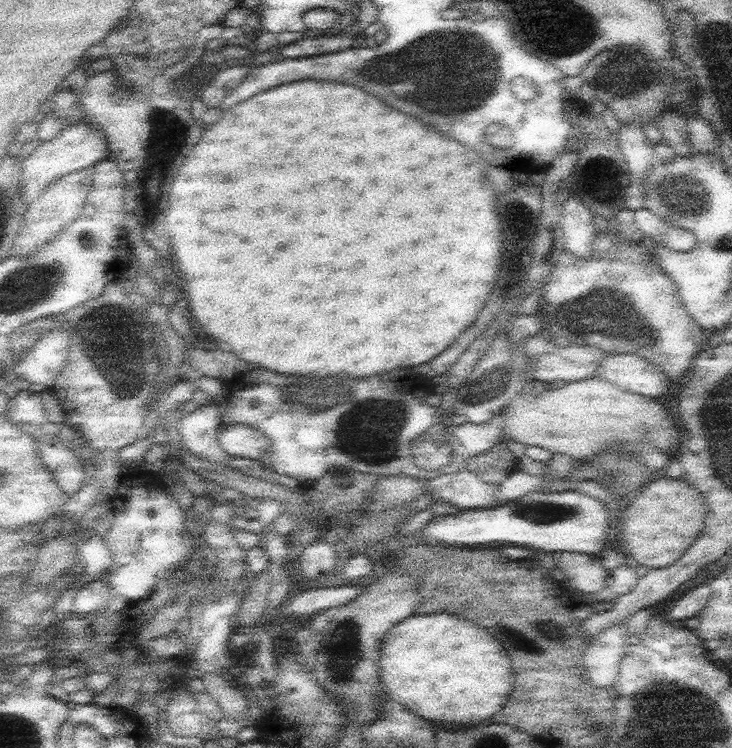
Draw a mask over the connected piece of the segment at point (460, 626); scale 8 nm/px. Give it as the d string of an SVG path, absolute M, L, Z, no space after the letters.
M448 613L410 616L394 625L381 644L379 675L384 688L398 702L424 720L438 724L478 724L502 710L515 683L515 668L502 643L472 621Z

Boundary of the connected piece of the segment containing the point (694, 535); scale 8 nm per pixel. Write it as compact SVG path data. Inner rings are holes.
M660 475L644 492L628 506L624 524L619 524L619 529L624 528L624 538L638 560L637 564L644 564L653 569L661 569L674 564L694 541L700 538L708 517L708 504L706 498L698 489L686 483L686 480L674 480L665 475Z

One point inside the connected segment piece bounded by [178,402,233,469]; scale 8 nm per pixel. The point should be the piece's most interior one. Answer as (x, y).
(198, 430)

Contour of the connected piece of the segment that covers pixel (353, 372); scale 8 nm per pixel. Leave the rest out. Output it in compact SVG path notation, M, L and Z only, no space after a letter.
M297 80L296 82L282 84L276 88L271 88L264 92L254 95L252 98L244 102L236 104L228 111L223 111L222 120L216 122L214 126L210 126L204 136L200 138L200 142L194 146L194 150L188 154L186 162L182 164L176 180L172 182L172 190L170 190L170 204L166 213L166 226L170 230L170 238L172 238L172 246L174 246L174 256L178 258L180 264L180 276L186 282L188 288L189 310L198 318L198 322L208 330L210 336L214 336L218 342L226 342L225 348L233 352L238 358L253 364L259 370L264 368L270 372L278 374L292 374L292 376L308 376L308 378L328 378L328 376L346 376L346 378L368 378L374 375L381 375L400 368L415 368L421 364L428 363L432 359L441 355L466 328L472 326L486 302L488 302L490 293L496 286L498 280L498 271L500 263L502 263L502 226L500 226L500 215L497 209L498 192L494 185L487 177L488 164L479 152L466 148L464 144L458 144L456 140L444 138L438 130L430 128L428 124L424 124L418 118L412 118L404 112L398 112L394 108L390 108L388 104L384 104L382 100L378 100L376 96L368 94L366 90L352 86L352 84L342 82L326 82L324 80Z

